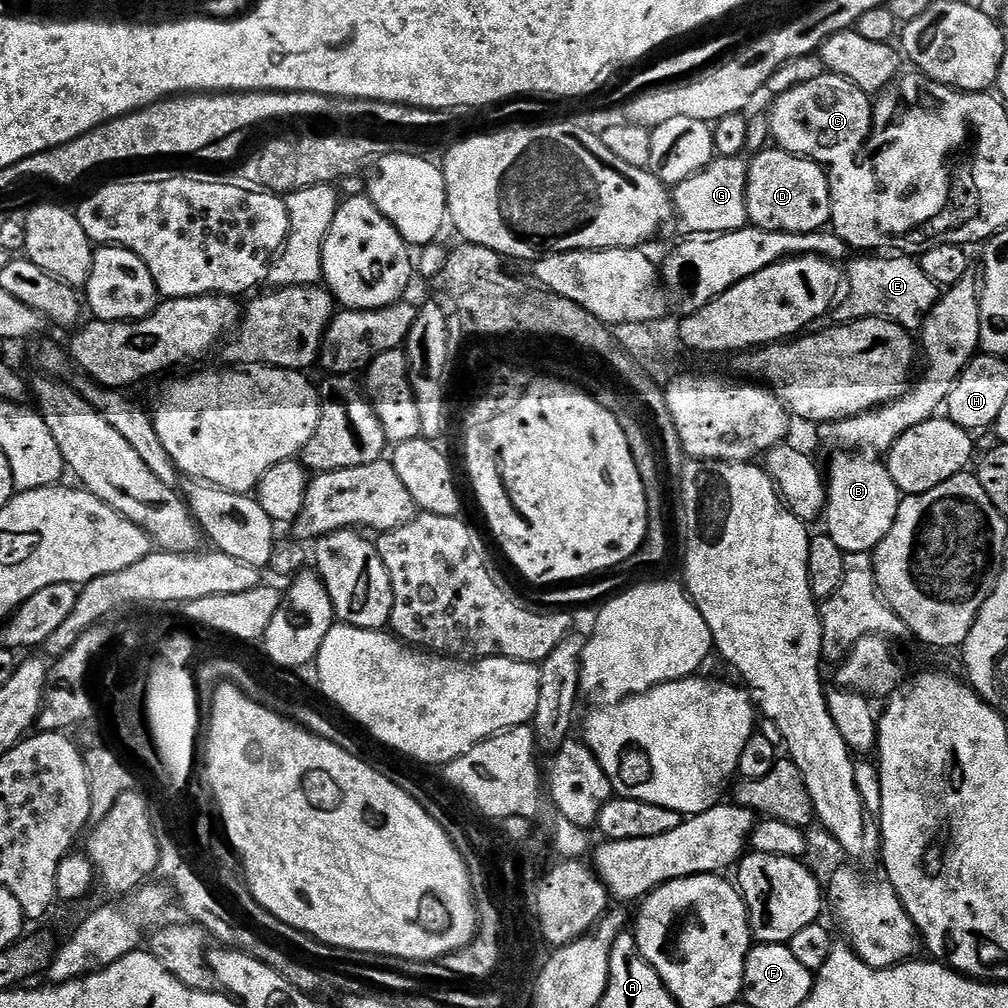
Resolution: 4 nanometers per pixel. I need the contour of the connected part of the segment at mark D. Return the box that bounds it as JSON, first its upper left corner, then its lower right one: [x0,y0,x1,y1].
[746,146,832,232]

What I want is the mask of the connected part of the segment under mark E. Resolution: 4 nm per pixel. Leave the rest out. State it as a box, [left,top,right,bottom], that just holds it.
[834,254,941,330]

